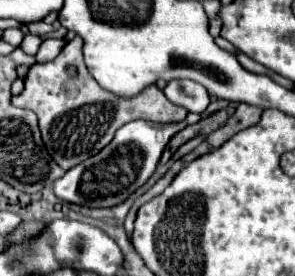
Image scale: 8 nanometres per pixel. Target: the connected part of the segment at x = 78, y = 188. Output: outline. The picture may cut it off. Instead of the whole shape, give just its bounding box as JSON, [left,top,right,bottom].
[54,113,200,209]

